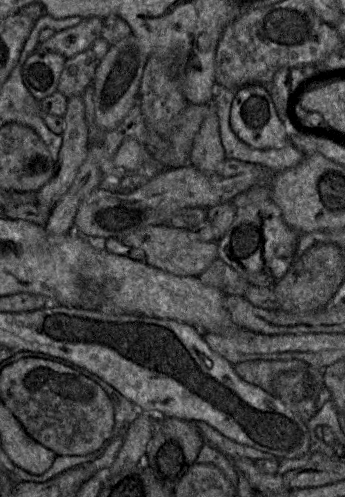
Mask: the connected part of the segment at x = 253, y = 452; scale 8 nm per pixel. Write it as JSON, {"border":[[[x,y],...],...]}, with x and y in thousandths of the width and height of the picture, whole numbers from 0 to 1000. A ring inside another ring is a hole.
{"border":[[[574,845],[557,847],[568,853],[577,867],[612,889],[617,889],[635,907],[646,909],[658,918],[675,922],[716,922],[725,926],[777,924],[806,928],[806,922],[716,895],[687,891],[667,881],[649,877],[629,863],[606,855],[603,851]]]}

